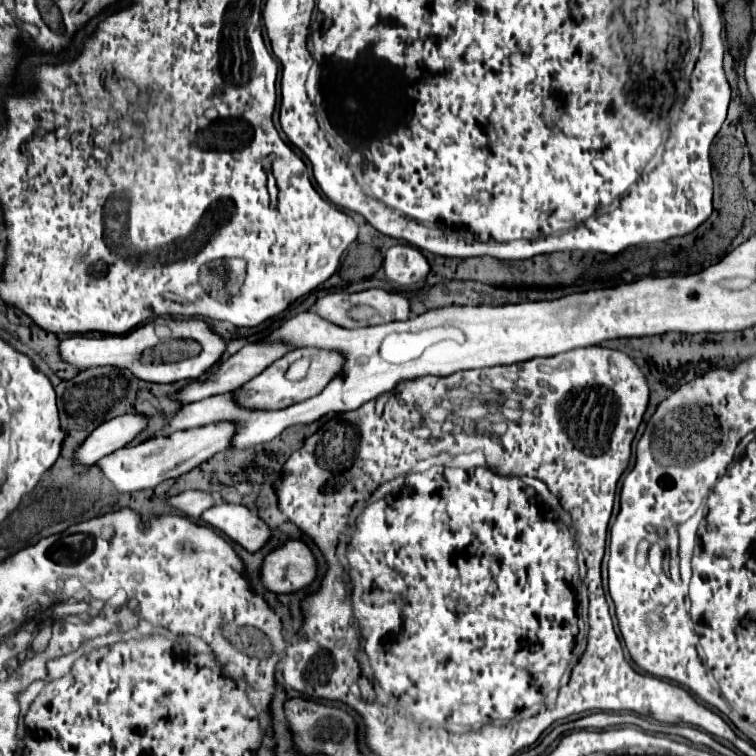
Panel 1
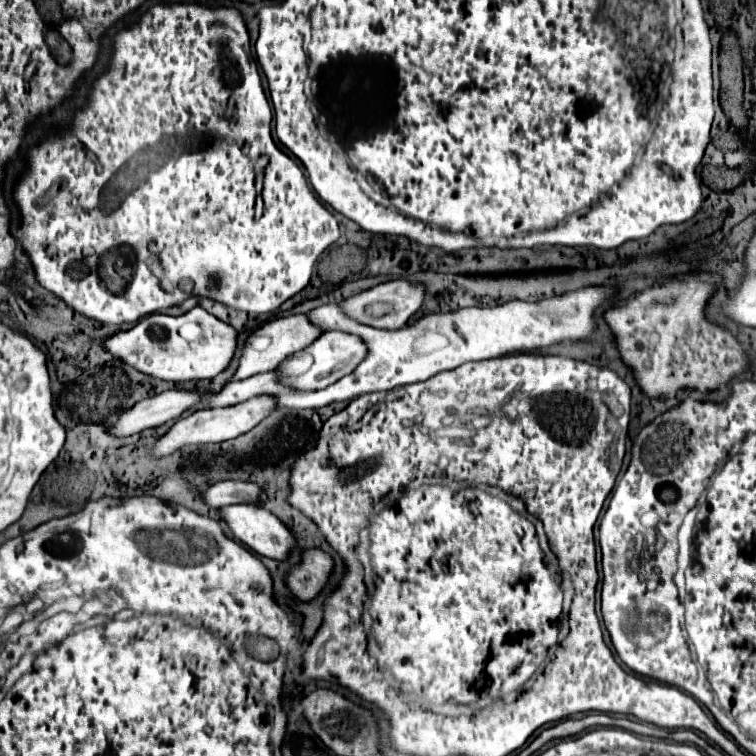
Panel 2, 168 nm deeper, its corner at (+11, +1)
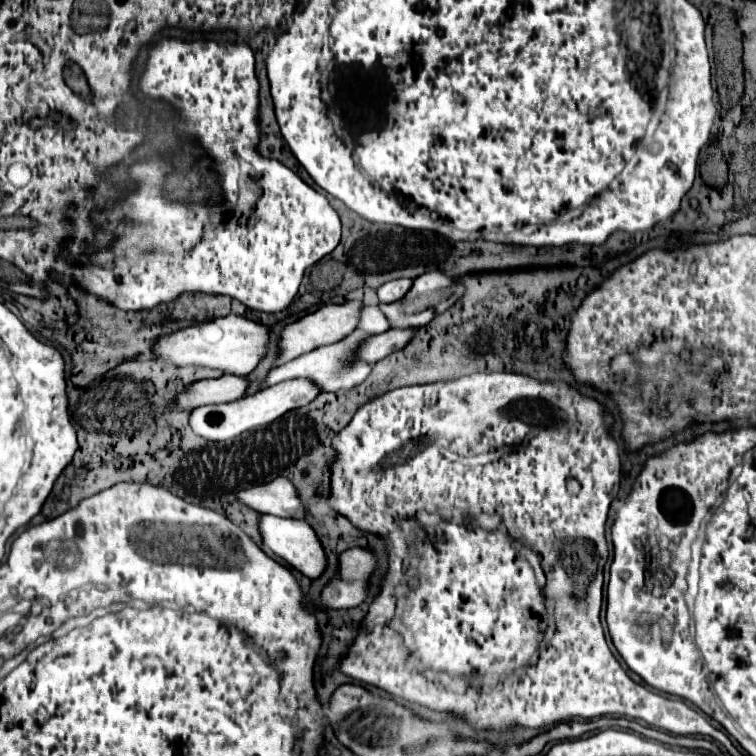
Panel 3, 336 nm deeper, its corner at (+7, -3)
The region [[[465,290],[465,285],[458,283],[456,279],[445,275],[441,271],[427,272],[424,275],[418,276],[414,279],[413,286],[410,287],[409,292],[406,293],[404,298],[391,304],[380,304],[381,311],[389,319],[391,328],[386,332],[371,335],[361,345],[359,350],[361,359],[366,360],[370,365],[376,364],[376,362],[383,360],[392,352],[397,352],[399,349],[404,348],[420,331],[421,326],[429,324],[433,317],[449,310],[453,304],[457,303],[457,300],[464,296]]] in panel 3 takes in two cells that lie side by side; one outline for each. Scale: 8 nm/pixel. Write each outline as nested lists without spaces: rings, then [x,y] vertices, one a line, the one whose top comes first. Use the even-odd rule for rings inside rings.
[[[427,272],[414,279],[413,286],[404,298],[391,304],[380,304],[380,307],[393,328],[423,327],[429,324],[433,317],[449,310],[453,304],[457,303],[457,300],[464,296],[465,290],[465,285],[445,275],[444,272]]]
[[[420,327],[393,328],[386,332],[371,335],[369,339],[361,345],[359,350],[361,359],[368,364],[376,364],[383,360],[392,352],[397,352],[404,348],[413,340],[413,337],[420,331]]]

